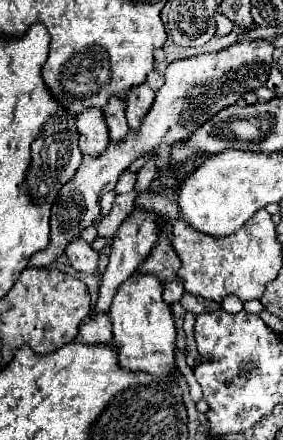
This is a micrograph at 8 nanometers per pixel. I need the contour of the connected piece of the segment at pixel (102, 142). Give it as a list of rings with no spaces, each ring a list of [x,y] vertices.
[[[89,109],[77,117],[77,129],[79,129],[79,147],[83,155],[99,157],[105,147],[109,145],[109,129],[103,117],[103,111]]]

